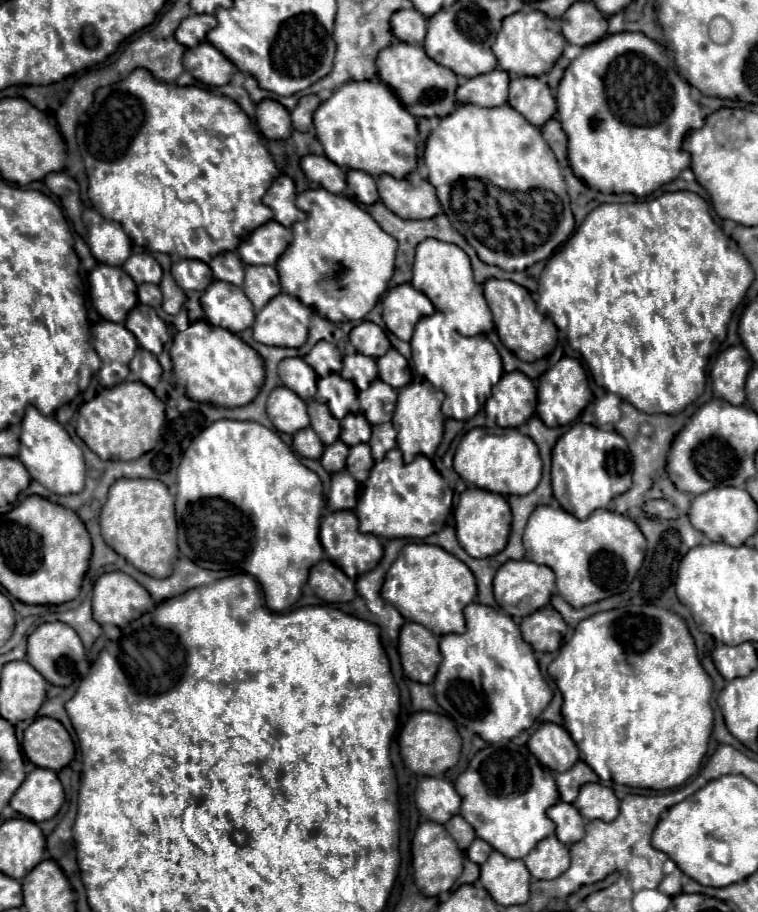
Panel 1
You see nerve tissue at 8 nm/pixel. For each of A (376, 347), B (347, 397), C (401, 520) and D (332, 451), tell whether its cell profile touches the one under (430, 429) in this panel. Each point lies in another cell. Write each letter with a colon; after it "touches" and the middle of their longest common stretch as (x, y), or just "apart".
A: apart
B: apart
C: touches (402, 456)
D: apart

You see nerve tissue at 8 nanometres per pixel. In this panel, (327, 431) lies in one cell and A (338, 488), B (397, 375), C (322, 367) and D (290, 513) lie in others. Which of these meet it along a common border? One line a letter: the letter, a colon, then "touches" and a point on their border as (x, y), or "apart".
A: apart
B: apart
C: apart
D: apart

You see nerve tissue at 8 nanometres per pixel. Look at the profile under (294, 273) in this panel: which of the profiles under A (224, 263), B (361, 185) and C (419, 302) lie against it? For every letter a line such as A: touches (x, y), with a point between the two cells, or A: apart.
A: apart
B: touches (353, 199)
C: touches (384, 293)

